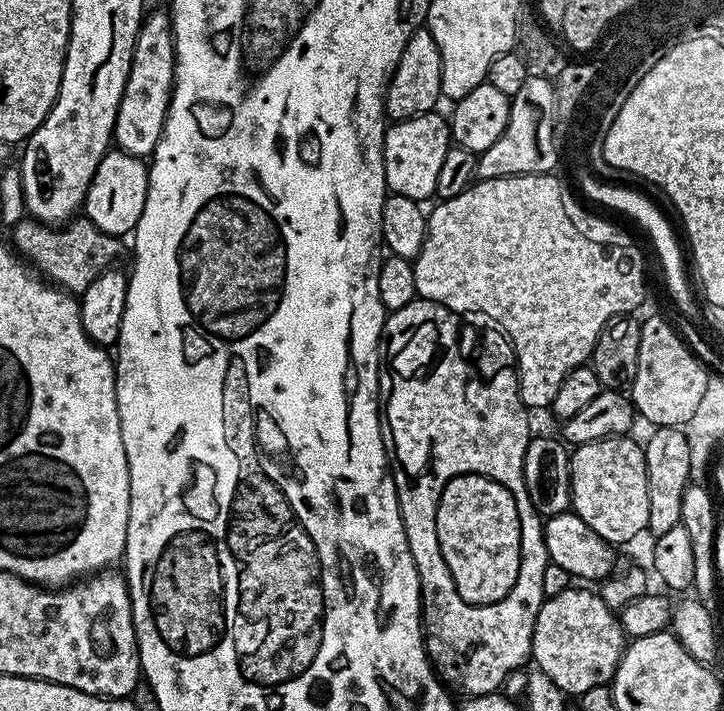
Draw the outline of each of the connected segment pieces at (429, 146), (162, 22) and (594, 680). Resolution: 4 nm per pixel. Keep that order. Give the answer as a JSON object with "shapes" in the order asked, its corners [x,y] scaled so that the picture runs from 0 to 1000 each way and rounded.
{"shapes":[[[[606,156],[586,158],[565,169],[550,169],[537,173],[530,183],[530,257],[535,269],[543,276],[559,276],[568,281],[590,284],[602,276],[605,243],[610,239],[610,226],[622,207],[622,174],[606,163]]],[[[206,15],[193,37],[185,65],[180,104],[160,162],[157,203],[181,219],[209,221],[218,194],[227,186],[232,150],[238,142],[238,115],[243,104],[243,63],[238,55],[233,18]]],[[[786,824],[776,835],[765,835],[753,842],[743,858],[743,869],[738,875],[738,897],[735,899],[733,927],[740,930],[749,942],[764,956],[780,976],[800,976],[827,962],[840,962],[851,948],[851,938],[862,924],[865,896],[856,882],[852,862],[840,855],[829,835],[816,833],[812,824]]]]}

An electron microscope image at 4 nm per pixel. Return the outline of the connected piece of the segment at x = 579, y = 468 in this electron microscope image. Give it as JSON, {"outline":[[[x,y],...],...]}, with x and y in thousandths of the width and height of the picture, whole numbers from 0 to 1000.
{"outline":[[[872,612],[844,613],[826,622],[802,624],[789,637],[790,644],[790,712],[789,719],[820,745],[837,764],[858,768],[866,759],[873,759],[895,741],[898,729],[898,695],[892,672],[892,644],[890,632],[873,620]]]}

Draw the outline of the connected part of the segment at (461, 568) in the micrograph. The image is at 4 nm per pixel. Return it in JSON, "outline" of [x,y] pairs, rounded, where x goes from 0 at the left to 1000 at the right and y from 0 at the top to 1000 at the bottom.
{"outline":[[[645,664],[630,668],[612,686],[601,729],[606,772],[616,790],[634,840],[646,851],[680,851],[704,833],[720,796],[720,731],[710,698],[686,675]]]}

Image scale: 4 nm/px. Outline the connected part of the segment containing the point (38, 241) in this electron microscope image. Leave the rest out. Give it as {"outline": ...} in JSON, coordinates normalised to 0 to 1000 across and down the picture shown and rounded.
{"outline":[[[33,307],[15,322],[21,353],[62,394],[101,412],[115,412],[130,391],[156,376],[166,360],[167,339],[135,323],[120,307],[101,307],[91,318],[68,318],[52,309]]]}

